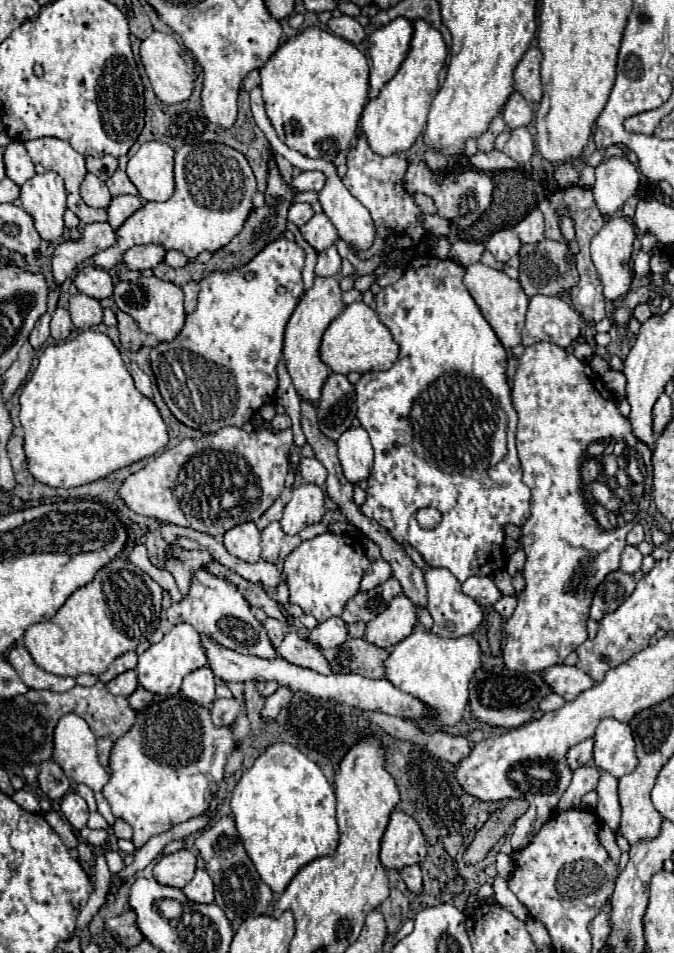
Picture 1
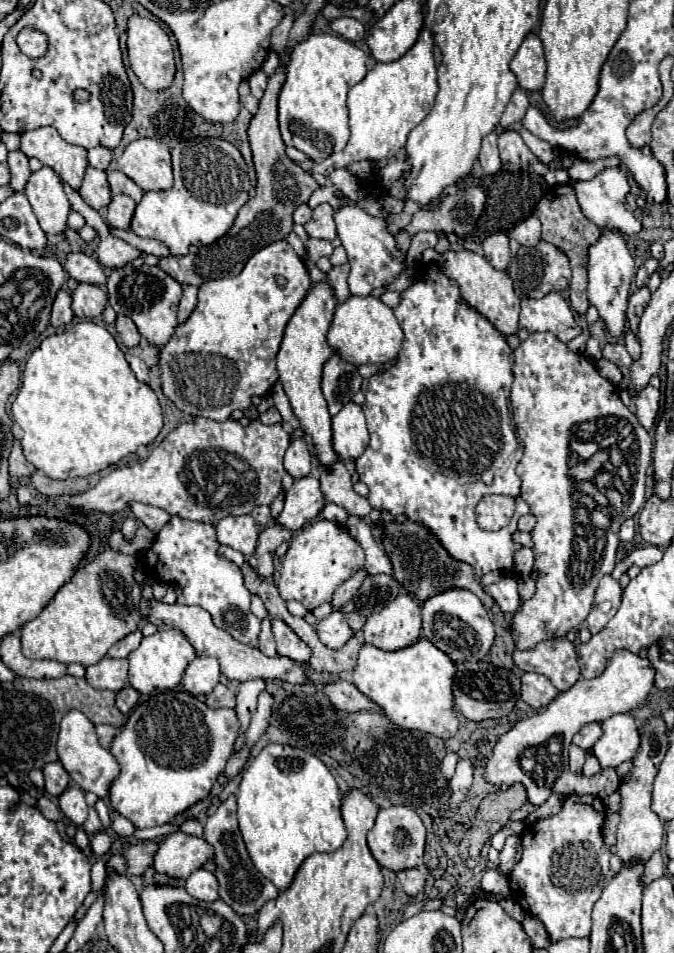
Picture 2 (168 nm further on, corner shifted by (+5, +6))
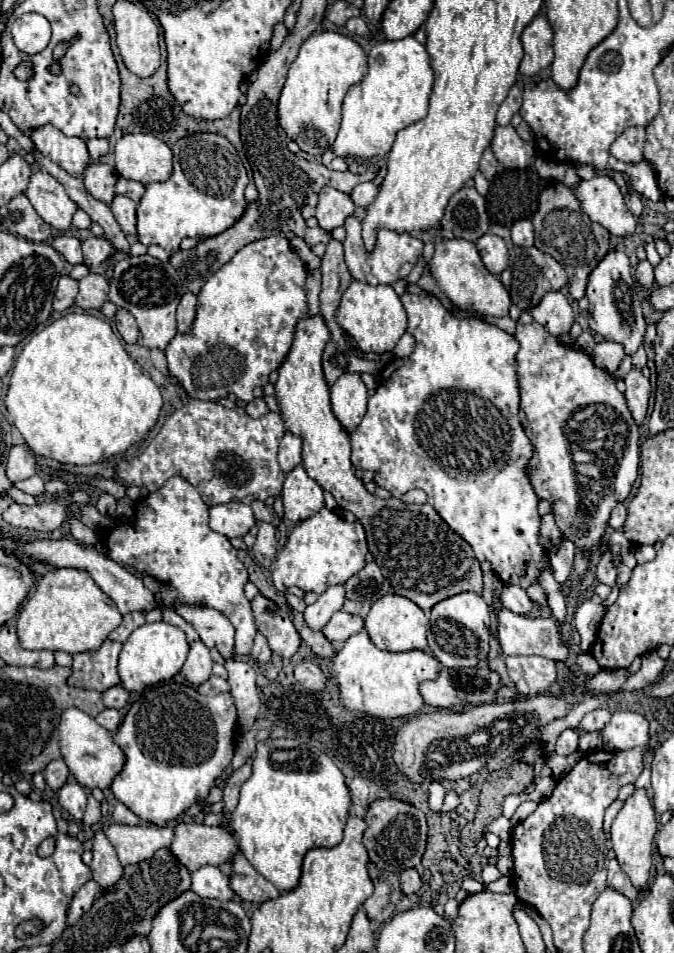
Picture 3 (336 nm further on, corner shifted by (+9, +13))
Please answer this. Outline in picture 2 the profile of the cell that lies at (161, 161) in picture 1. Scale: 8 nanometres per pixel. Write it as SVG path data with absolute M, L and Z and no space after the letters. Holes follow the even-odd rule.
M141 137L129 143L119 159L119 169L143 191L173 187L169 147L157 139Z

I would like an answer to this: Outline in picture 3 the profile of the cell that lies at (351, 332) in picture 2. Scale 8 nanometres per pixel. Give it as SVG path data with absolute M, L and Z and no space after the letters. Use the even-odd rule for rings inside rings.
M353 280L351 286L345 290L341 306L337 310L337 322L343 330L347 330L359 344L363 352L391 352L397 340L407 330L407 314L405 308L391 286L373 286L359 280Z

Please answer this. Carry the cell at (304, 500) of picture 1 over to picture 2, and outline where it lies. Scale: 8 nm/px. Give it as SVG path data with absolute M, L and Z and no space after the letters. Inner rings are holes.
M311 475L301 477L301 479L295 479L293 487L287 491L285 507L275 517L275 521L285 529L297 531L307 523L311 523L323 507L325 507L325 499L319 487L319 479Z

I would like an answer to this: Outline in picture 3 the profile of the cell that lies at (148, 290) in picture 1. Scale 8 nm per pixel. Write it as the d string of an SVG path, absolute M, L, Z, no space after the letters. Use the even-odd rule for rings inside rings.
M149 254L143 256L123 256L115 264L115 272L111 278L111 290L109 290L109 300L119 306L129 310L137 324L139 332L143 336L143 344L147 348L159 348L165 350L167 344L173 340L177 334L175 328L175 308L185 294L185 286L181 284L175 268L169 262L161 262Z

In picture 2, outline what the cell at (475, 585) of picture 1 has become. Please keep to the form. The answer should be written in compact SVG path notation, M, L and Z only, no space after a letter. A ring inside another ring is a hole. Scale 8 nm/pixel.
M503 577L497 583L491 583L487 587L483 587L485 593L489 593L495 603L501 607L501 611L505 613L515 613L521 605L519 601L519 593L517 593L517 581L511 577Z

